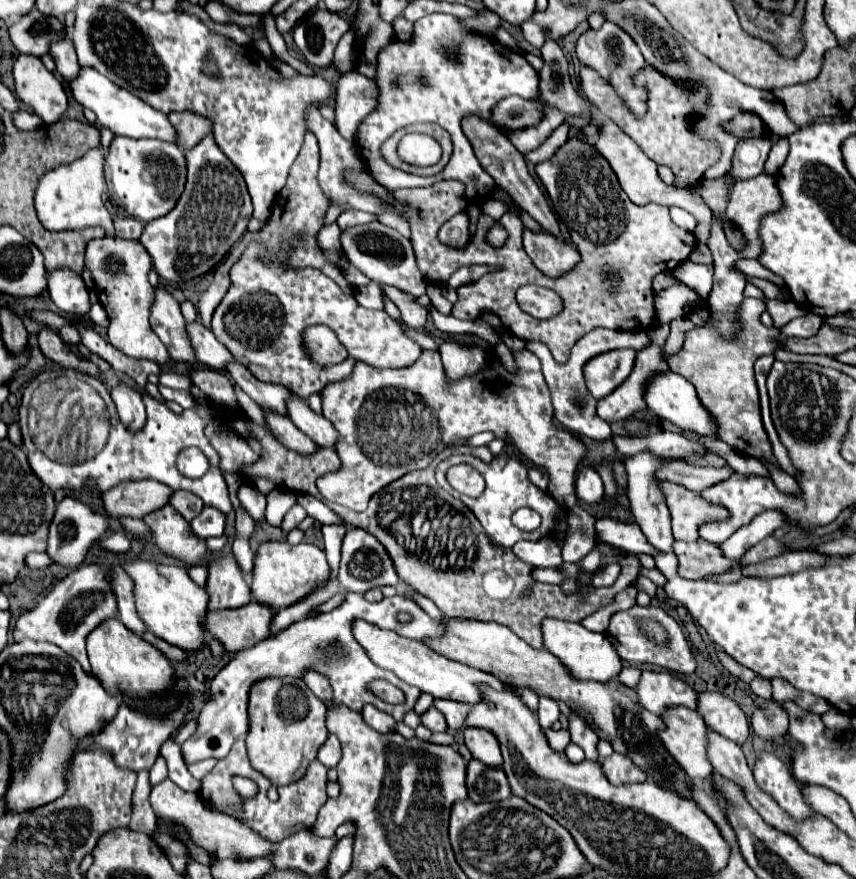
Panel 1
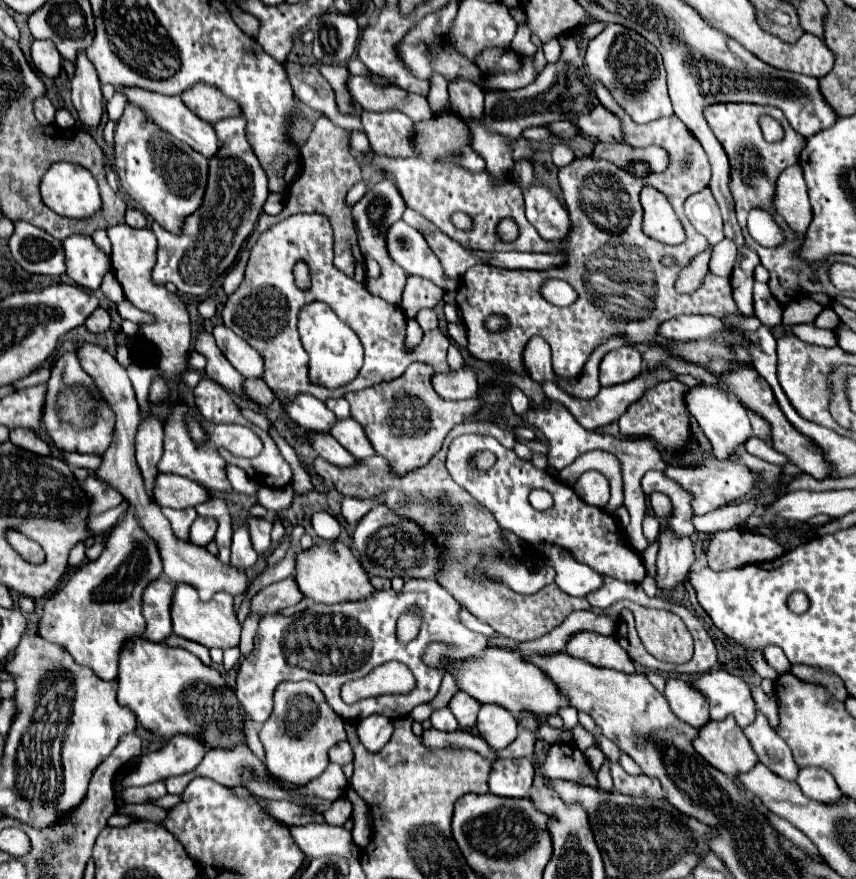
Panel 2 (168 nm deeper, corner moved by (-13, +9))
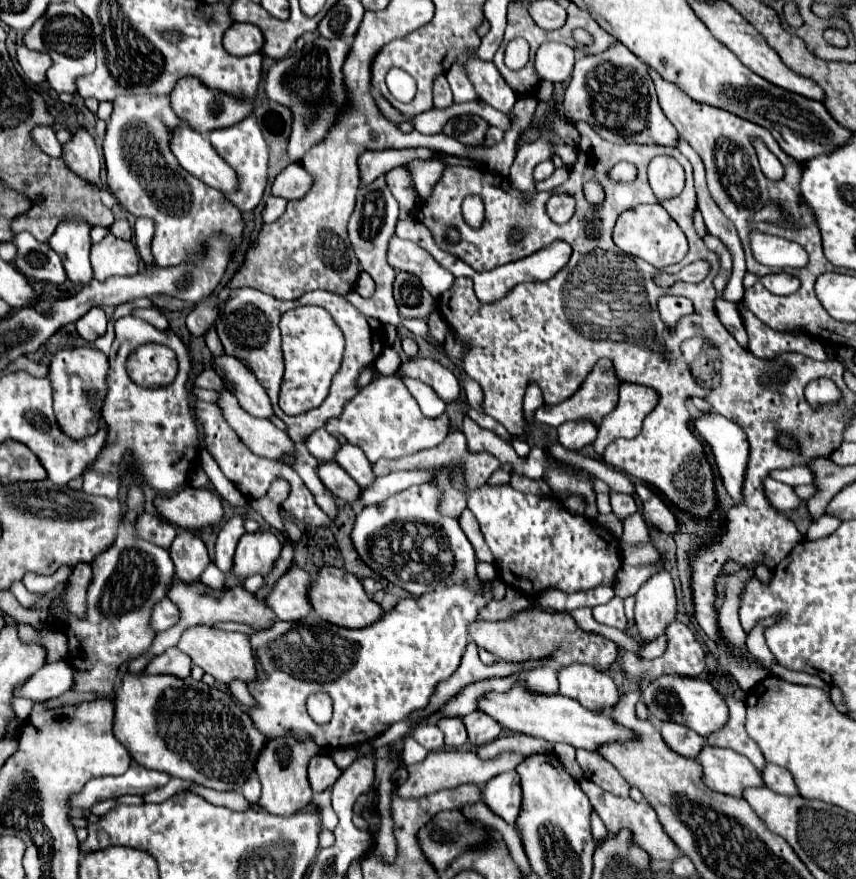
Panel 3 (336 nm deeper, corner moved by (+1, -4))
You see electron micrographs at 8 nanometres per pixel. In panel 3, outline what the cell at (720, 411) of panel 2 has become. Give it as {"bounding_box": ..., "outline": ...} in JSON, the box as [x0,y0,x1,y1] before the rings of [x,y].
{"bounding_box":[693,411,749,503],"outline":[[[715,411],[705,413],[699,419],[695,419],[693,427],[695,427],[699,439],[703,439],[711,447],[715,461],[717,461],[717,467],[719,467],[719,473],[723,477],[725,489],[729,491],[729,495],[733,497],[735,503],[741,503],[743,501],[743,479],[745,479],[745,471],[747,471],[747,461],[749,461],[747,435],[733,421],[725,419],[723,415],[719,415]]]}

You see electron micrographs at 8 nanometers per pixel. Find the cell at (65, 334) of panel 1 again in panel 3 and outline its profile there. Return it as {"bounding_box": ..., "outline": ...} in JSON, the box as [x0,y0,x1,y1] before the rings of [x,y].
{"bounding_box":[77,307,107,343],"outline":[[[93,307],[89,313],[85,313],[77,321],[79,335],[89,343],[93,343],[97,337],[101,337],[105,333],[105,327],[107,327],[107,315],[101,307]]]}

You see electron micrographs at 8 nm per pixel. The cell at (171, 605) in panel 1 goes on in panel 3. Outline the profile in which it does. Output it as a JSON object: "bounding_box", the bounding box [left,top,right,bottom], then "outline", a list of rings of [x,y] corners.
{"bounding_box":[177,625,257,685],"outline":[[[197,625],[187,629],[177,647],[187,653],[193,661],[193,665],[201,667],[205,673],[213,675],[219,683],[229,685],[233,679],[239,681],[257,681],[257,665],[255,665],[255,657],[253,657],[253,649],[249,643],[249,635],[245,633],[229,633],[229,631],[219,631],[219,629],[211,629],[205,625]]]}

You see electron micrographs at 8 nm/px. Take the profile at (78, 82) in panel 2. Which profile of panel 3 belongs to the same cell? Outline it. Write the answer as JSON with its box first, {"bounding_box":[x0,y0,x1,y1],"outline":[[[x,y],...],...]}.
{"bounding_box":[63,129,103,189],"outline":[[[79,129],[73,135],[73,139],[63,145],[63,161],[87,185],[103,189],[103,183],[99,177],[101,157],[97,151],[97,143],[85,129]]]}

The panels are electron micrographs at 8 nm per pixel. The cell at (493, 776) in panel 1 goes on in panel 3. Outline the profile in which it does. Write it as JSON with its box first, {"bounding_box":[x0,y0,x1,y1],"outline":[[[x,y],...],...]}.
{"bounding_box":[483,771,521,825],"outline":[[[505,771],[489,779],[483,787],[485,803],[493,813],[513,825],[521,813],[521,785],[515,771]]]}

